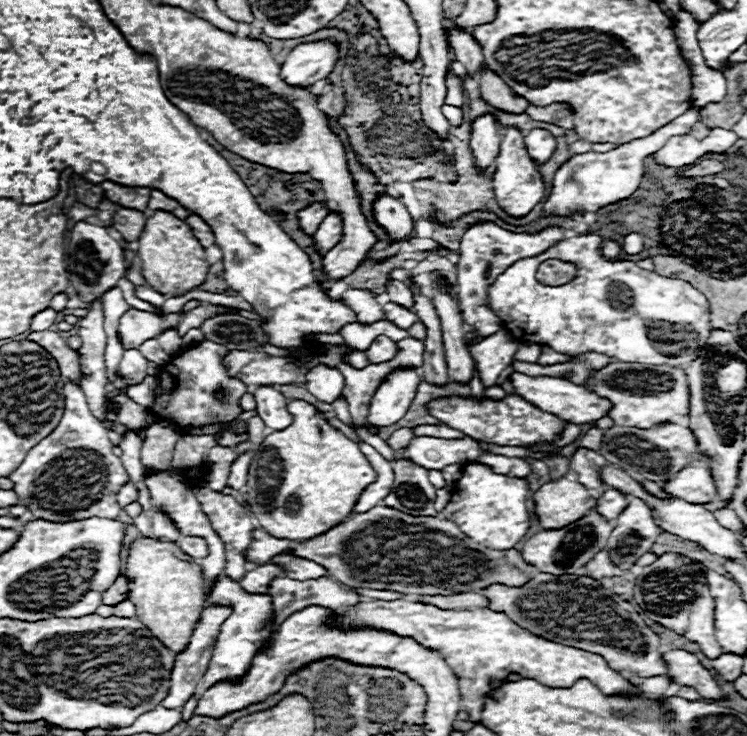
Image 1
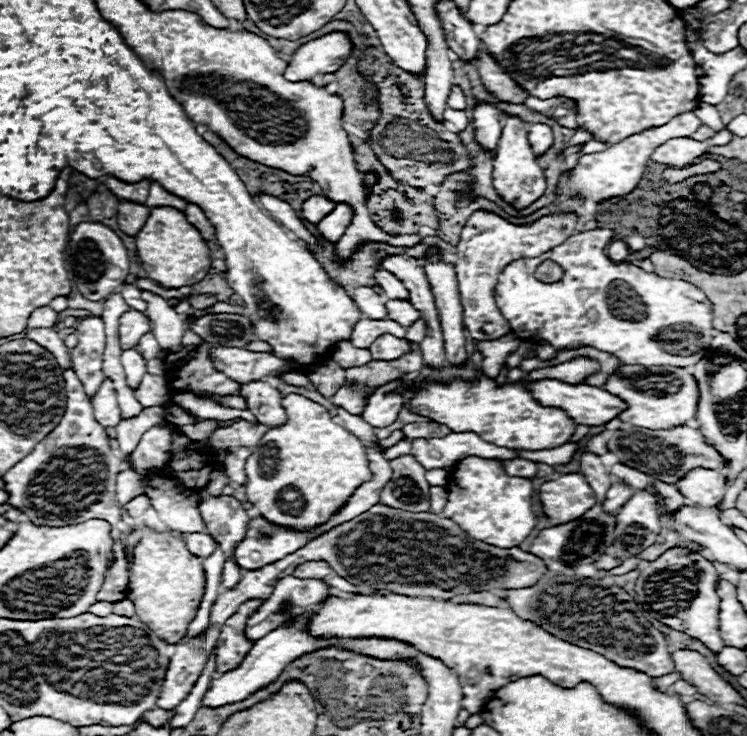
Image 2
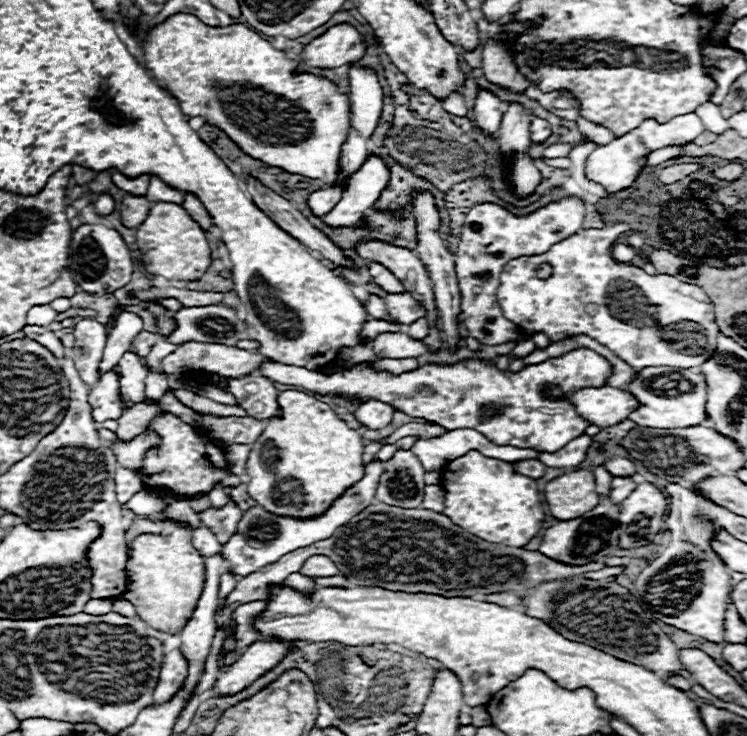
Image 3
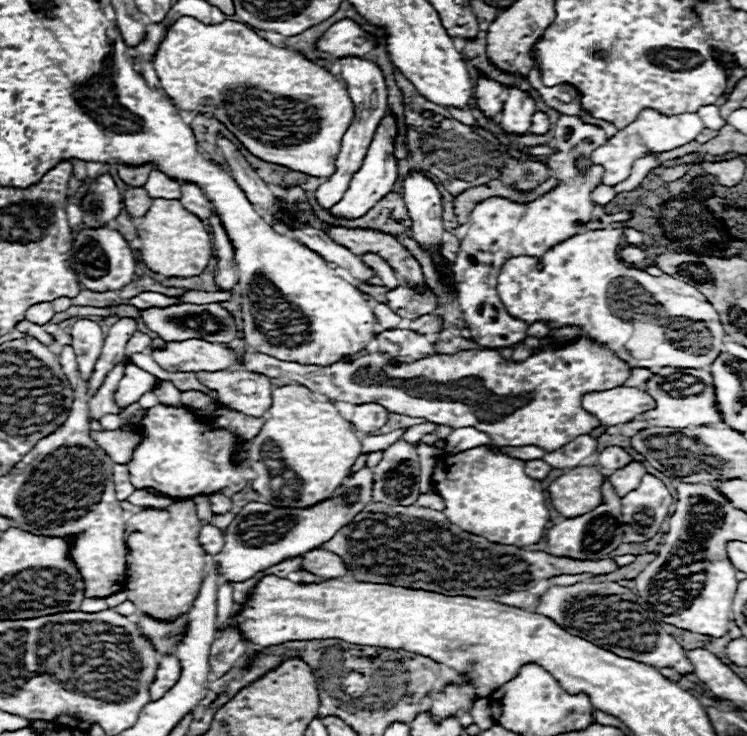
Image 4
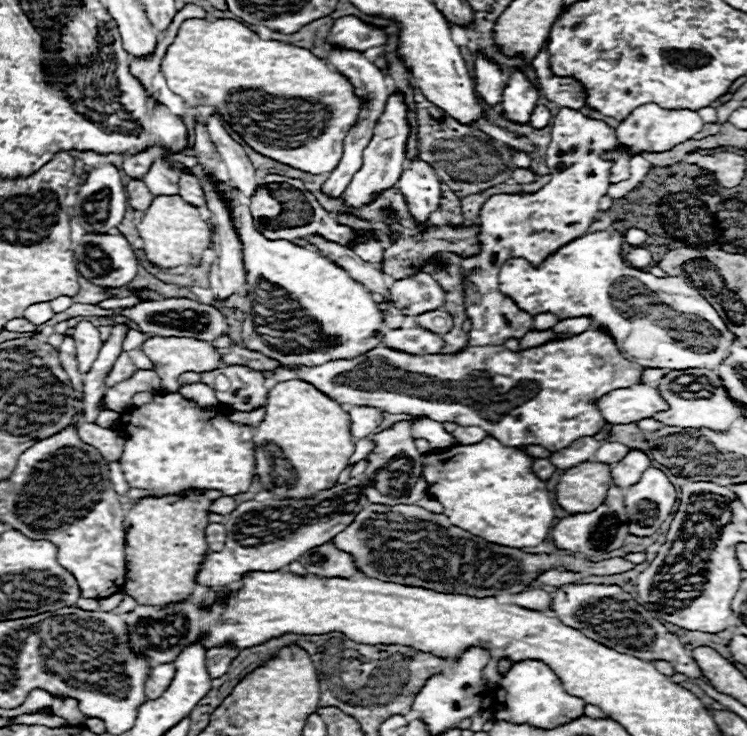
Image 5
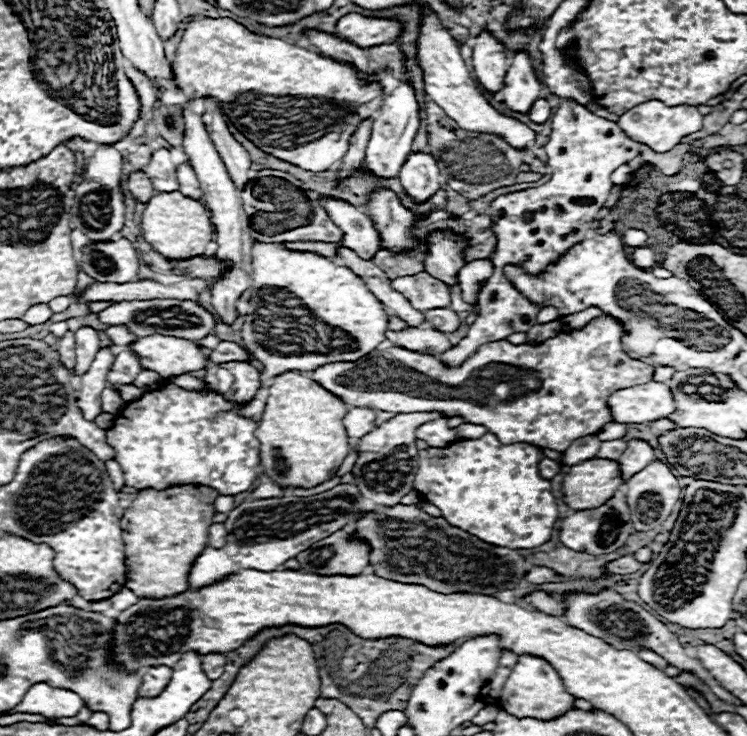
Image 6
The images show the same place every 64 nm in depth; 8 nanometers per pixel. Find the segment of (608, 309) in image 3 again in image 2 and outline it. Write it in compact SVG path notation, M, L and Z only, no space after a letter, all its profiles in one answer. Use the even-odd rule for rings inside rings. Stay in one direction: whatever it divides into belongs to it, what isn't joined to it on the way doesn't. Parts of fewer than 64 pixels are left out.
M598 228L578 232L542 256L514 260L504 268L504 272L498 276L494 298L498 310L520 340L546 340L556 350L594 346L616 356L622 364L646 366L650 364L650 360L646 360L646 352L638 352L638 348L630 344L630 336L626 336L626 328L622 328L618 320L634 320L634 326L642 326L644 334L652 334L658 326L682 328L678 324L692 324L702 338L712 334L712 304L700 288L684 280L644 272L628 262L612 262L604 252L610 238L612 230ZM544 260L554 260L564 268L566 274L560 282L544 284L534 278L538 264ZM684 288L692 288L692 296ZM630 354L640 358L630 358Z

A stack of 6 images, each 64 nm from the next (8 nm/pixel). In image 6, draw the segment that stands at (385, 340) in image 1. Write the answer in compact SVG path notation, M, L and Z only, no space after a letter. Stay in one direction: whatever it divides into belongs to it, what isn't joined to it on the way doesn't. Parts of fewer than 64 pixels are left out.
M406 328L400 332L386 332L386 338L400 348L412 350L412 352L426 352L426 354L442 354L450 346L450 340L444 332L432 330L432 328Z

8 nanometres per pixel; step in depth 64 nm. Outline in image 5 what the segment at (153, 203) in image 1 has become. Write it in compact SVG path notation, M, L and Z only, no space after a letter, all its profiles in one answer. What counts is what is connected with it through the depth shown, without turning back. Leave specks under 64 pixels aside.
M158 158L144 176L144 184L150 188L154 196L178 194L178 180L180 180L180 172L170 168L162 158Z

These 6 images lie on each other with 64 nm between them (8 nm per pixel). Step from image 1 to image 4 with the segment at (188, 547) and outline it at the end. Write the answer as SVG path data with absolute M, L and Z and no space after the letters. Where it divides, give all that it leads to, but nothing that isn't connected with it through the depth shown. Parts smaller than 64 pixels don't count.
M204 524L202 528L200 528L200 534L198 534L198 542L200 542L200 546L204 548L204 552L208 552L208 554L218 554L220 550L222 550L222 546L224 546L224 536L222 536L222 532L218 530L218 528L214 528L214 526L210 526L210 524Z

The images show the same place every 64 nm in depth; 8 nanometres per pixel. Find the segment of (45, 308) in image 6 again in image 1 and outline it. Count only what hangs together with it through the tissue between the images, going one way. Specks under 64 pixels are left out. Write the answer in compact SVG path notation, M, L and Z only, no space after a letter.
M46 308L46 310L42 310L40 314L36 314L34 318L32 318L32 324L30 324L30 330L34 332L38 332L38 330L42 330L42 328L50 328L52 324L54 324L54 318L56 318L56 312L52 310L52 308Z

